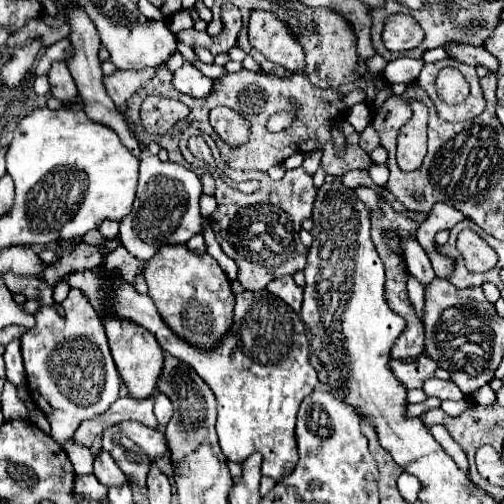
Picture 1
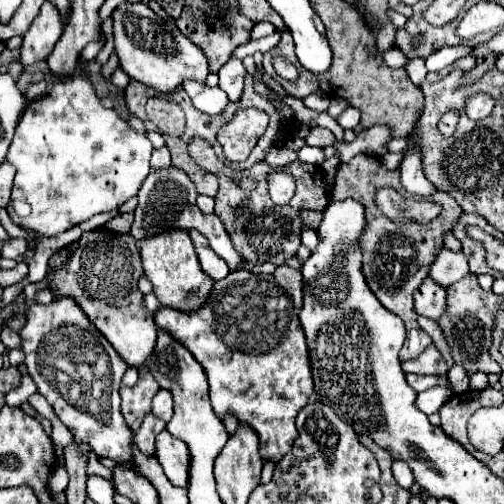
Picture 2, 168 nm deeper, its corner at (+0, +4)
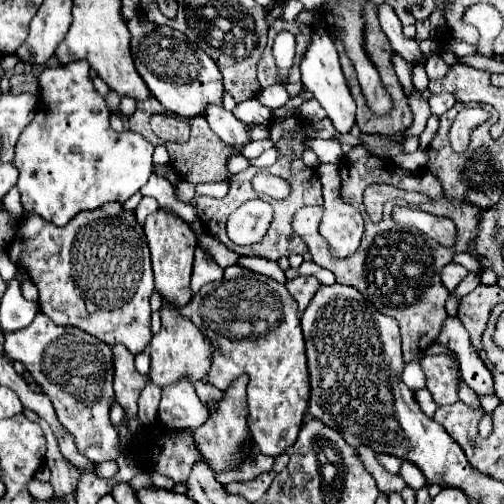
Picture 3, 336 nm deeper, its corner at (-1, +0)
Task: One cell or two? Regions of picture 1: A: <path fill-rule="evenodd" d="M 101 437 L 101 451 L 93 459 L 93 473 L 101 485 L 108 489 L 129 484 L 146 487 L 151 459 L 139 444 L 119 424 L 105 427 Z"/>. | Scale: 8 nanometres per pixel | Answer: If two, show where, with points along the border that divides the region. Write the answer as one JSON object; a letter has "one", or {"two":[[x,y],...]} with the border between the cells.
{"A":{"two":[[101,450],[103,449],[111,456],[130,483]]}}

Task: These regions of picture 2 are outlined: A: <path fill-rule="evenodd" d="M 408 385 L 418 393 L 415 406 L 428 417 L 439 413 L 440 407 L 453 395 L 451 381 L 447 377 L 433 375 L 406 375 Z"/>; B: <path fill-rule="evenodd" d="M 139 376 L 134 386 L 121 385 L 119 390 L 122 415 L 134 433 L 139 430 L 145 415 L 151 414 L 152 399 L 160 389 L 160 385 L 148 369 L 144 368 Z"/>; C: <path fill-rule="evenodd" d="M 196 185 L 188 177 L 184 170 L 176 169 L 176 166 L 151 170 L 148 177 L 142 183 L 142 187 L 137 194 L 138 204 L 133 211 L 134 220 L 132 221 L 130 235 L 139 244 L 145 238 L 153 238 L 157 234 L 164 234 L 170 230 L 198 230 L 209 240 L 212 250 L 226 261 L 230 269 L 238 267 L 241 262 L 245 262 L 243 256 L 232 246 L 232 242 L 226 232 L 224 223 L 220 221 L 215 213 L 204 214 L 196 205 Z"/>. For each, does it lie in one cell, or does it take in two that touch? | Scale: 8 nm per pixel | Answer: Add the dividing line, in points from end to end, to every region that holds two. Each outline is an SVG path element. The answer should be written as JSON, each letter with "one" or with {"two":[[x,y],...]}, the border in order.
{"A":{"two":[[451,390],[438,385],[418,393]]},"B":"one","C":"one"}

